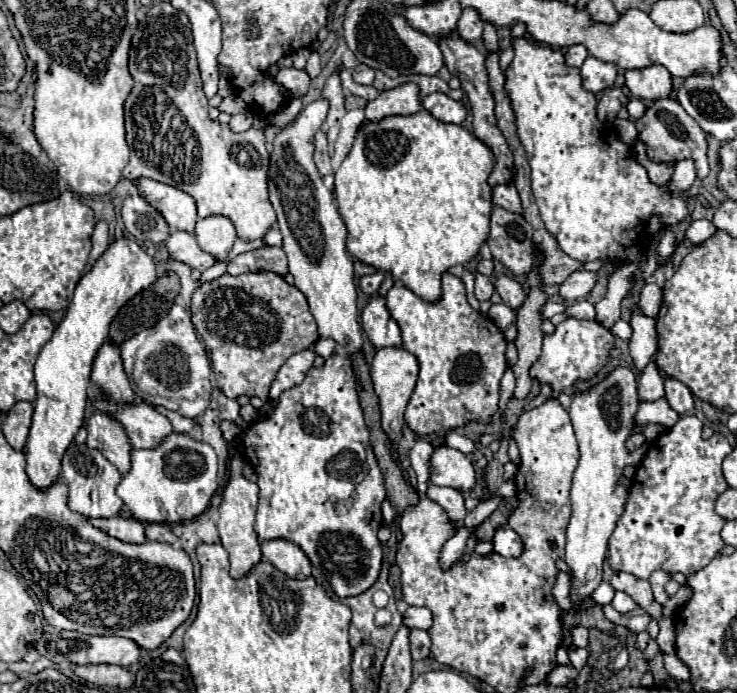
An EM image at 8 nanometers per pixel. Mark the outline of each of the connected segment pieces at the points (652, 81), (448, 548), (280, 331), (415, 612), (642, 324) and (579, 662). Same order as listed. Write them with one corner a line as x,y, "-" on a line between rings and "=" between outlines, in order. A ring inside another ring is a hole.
652,64
638,70
626,70
626,86
632,96
642,100
666,98
672,92
672,76
660,64
=
458,528
458,532
444,544
442,554
440,554
440,564
444,568
450,568
464,554
464,546
466,546
468,536
470,536
468,528
=
268,270
240,276
224,274
200,284
192,296
190,312
210,356
216,384
232,400
242,394
266,400
282,364
318,340
316,322
304,294
=
408,606
404,612
404,624
408,628
422,628
428,630
432,626
432,612
428,608
416,608
=
634,308
630,326
632,326
632,338
630,338
630,346
628,346
630,356
632,356
634,366
638,370
644,370
658,348
654,318
650,318
644,312
640,312
638,308
=
578,648
578,650
568,650
571,664
581,670
590,658
590,652
586,648

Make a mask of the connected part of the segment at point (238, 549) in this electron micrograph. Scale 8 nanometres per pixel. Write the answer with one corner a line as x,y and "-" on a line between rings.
234,456
230,464
230,478
228,484
222,490
222,504
218,506
218,532
222,546
230,554
230,576
232,578
242,578
248,574
248,570
260,562
262,552
258,544
258,536
254,532
254,514
256,514
256,504
258,504
258,484
242,476
244,460
242,456

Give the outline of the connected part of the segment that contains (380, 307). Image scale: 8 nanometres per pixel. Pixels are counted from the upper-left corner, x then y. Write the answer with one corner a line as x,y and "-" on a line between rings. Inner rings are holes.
372,296
362,312
362,330
370,338
372,346
378,348
400,348
400,328
388,314
382,296

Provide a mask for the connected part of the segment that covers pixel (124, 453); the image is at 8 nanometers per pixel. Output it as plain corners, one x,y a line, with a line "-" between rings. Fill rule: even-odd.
92,414
86,422
90,448
98,448
122,474
130,470
130,444
122,426
108,414

